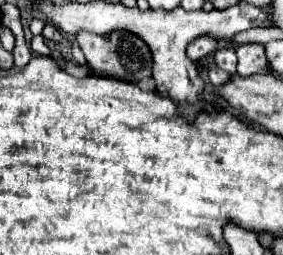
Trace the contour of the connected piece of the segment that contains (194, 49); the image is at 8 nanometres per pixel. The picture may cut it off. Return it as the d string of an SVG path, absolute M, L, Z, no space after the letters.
M198 37L198 39L194 39L188 45L186 55L188 55L188 59L192 59L196 63L200 57L210 55L214 49L216 49L216 39L212 39L212 37Z

